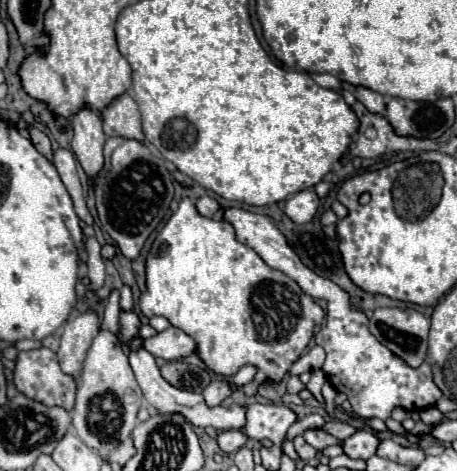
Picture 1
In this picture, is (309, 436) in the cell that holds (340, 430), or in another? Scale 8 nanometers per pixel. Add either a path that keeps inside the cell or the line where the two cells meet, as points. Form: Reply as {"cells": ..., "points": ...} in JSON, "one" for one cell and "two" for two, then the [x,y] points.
{"cells":"two","points":[[318,427],[320,430],[326,431],[328,434],[335,436],[336,438],[338,438],[339,441],[341,441]]}

